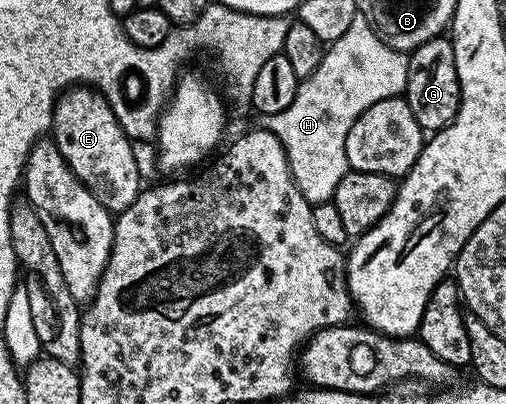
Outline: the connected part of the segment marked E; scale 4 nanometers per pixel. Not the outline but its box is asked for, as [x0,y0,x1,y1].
[52,84,144,215]

